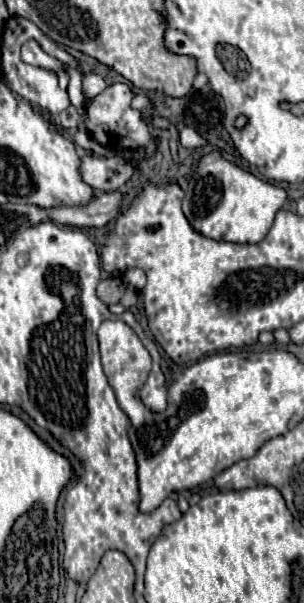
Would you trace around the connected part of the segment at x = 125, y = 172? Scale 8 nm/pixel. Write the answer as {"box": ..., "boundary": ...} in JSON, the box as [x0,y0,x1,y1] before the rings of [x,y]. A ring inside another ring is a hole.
{"box":[79,154,135,192],"boundary":[[[87,154],[81,158],[79,174],[85,184],[99,192],[115,192],[131,180],[131,176],[135,174],[135,166],[119,156],[105,158]]]}

